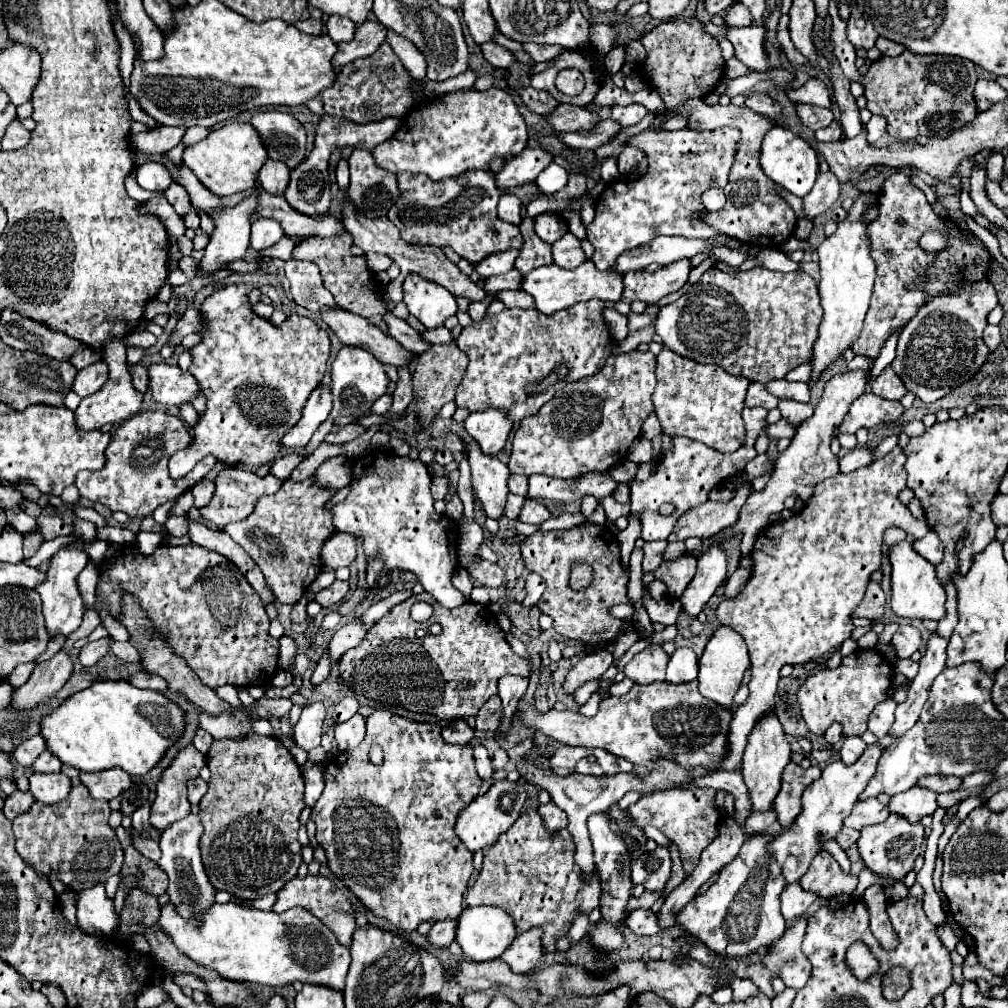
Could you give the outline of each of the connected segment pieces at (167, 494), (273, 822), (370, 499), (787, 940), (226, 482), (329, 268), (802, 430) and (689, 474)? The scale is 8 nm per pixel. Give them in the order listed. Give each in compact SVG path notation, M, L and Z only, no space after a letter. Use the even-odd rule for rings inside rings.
M141 411L133 419L121 423L107 447L107 465L101 471L81 471L75 485L81 497L107 505L111 511L125 511L129 517L147 517L161 503L171 501L191 489L197 479L205 477L217 459L201 459L191 473L181 479L171 479L167 473L169 457L191 445L191 435L185 423L163 411Z
M253 731L237 739L215 739L207 753L207 765L211 769L211 779L209 791L199 803L199 817L203 823L199 849L211 885L243 899L257 899L279 891L297 875L303 861L301 843L297 841L299 813L303 809L303 779L299 765L279 739L273 735L263 737Z
M373 453L361 459L363 469L353 473L353 479L349 483L349 495L333 505L333 525L341 533L351 533L355 537L363 537L365 555L371 557L373 553L379 553L385 569L403 569L417 575L419 583L425 587L427 593L435 597L435 601L445 609L455 609L467 603L469 599L451 583L453 569L457 567L457 537L459 527L455 521L445 519L443 515L437 515L433 509L433 497L431 497L431 475L427 471L427 465L421 459L409 459L409 457L397 457L397 455L383 455L383 459Z
M799 919L773 945L773 953L765 957L765 961L769 961L769 969L781 969L781 979L791 989L803 989L811 977L811 965L807 957L799 951L803 935L805 919Z
M225 465L215 475L215 495L213 495L211 503L201 509L201 515L203 515L203 519L211 521L217 527L223 527L227 523L235 523L235 521L243 521L245 517L249 517L253 513L253 507L255 507L259 497L277 493L281 485L283 485L283 481L279 481L271 473L267 477L257 477L249 469L243 469L243 467L237 467L237 465Z
M343 233L341 237L331 237L331 239L309 237L309 239L303 239L301 245L297 245L297 249L293 249L293 259L313 261L321 269L325 289L333 293L335 303L339 307L345 307L347 311L353 311L353 313L365 317L375 327L379 327L383 333L389 333L387 323L383 319L387 313L387 309L381 301L381 289L383 287L375 279L375 275L369 271L365 257L351 255L351 251L349 251L351 245L353 245L353 237L349 237L349 233Z
M857 369L857 371L845 371L841 375L835 375L825 385L823 399L815 407L813 417L797 427L797 433L791 439L791 445L787 447L785 453L779 455L779 459L775 463L775 469L773 469L773 473L771 473L771 477L767 481L767 487L763 491L755 491L755 493L749 495L749 499L745 503L745 509L741 509L739 523L725 529L725 531L721 531L721 533L717 533L717 535L713 535L711 539L705 539L703 545L697 551L693 551L693 555L699 557L709 545L723 543L727 537L733 537L737 531L741 530L743 536L740 550L743 556L749 555L759 533L761 533L765 525L769 525L769 515L771 513L781 513L783 511L783 501L787 497L799 495L799 497L803 497L803 501L807 501L811 497L811 493L813 493L813 487L819 481L837 475L839 473L839 459L831 453L829 443L831 443L831 437L833 437L835 429L841 425L845 413L849 411L851 403L865 391L865 385L867 385L867 371Z
M745 407L743 409L743 421L747 429L747 439L741 449L735 453L719 453L717 449L709 449L707 445L701 445L697 441L691 441L687 437L673 437L673 451L661 457L655 465L655 471L647 481L633 481L631 483L631 513L639 517L643 527L643 539L645 541L659 541L667 539L667 535L675 529L675 523L681 515L685 515L695 505L701 505L707 501L707 493L721 485L729 477L737 477L743 473L745 465L757 455L755 453L755 439L767 425L767 409L765 407ZM663 503L673 503L677 511L669 517L659 513L659 507Z

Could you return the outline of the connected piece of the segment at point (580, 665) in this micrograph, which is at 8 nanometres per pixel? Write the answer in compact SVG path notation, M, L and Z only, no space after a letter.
M597 651L597 653L589 653L587 657L579 659L575 663L575 667L569 671L563 689L567 693L575 693L583 683L591 681L591 679L599 679L613 663L613 655L609 651Z

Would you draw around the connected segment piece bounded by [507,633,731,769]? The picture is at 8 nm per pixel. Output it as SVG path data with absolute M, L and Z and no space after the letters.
M507 633L507 643L511 649L529 661L531 675L527 693L517 703L517 715L519 721L533 731L541 731L561 743L567 745L585 745L585 747L601 747L617 757L625 757L631 763L639 763L649 767L653 759L657 757L671 757L673 761L679 761L687 769L693 769L697 765L709 765L709 769L717 767L717 761L725 755L725 733L729 731L729 717L731 711L721 709L719 705L713 705L713 701L705 699L699 689L697 681L689 683L653 683L653 685L633 685L631 691L625 697L607 697L599 703L599 713L595 717L585 717L577 711L555 711L541 713L535 707L533 693L539 685L539 673L533 669L533 657L527 651L527 645L515 637L513 633Z

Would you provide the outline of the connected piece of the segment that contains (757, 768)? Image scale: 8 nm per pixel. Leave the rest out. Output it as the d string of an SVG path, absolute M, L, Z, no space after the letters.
M769 713L769 717L761 721L761 725L757 725L757 729L753 729L753 733L749 735L749 743L743 755L743 763L741 763L741 773L749 789L749 801L753 805L753 813L757 811L763 813L763 811L773 809L773 801L781 789L781 773L785 765L789 763L789 759L791 759L791 747L785 739L783 727L777 721L775 713Z

